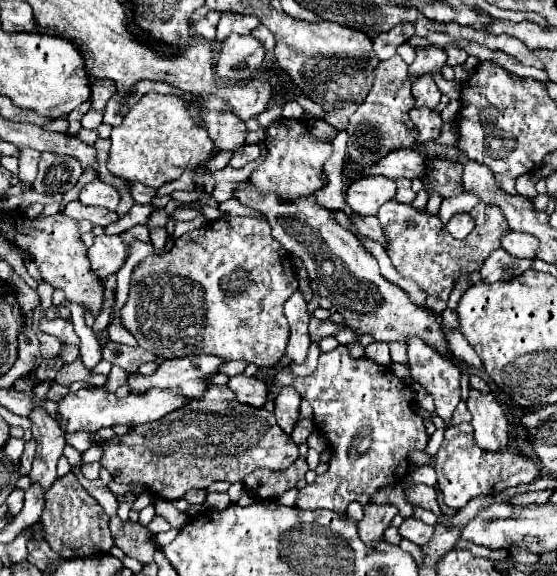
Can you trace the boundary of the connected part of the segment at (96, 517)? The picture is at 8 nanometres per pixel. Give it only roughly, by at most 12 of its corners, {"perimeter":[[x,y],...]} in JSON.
{"perimeter":[[72,473],[44,495],[40,523],[62,559],[114,547],[98,501]]}

